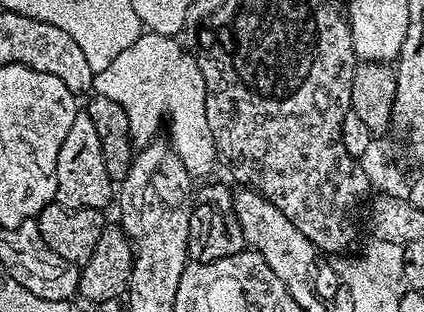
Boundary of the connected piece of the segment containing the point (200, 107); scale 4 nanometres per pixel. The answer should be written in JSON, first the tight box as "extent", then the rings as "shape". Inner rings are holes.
{"extent":[93,33,218,177],"shape":[[[143,33],[125,53],[113,60],[109,69],[101,69],[94,72],[93,91],[96,95],[109,97],[109,101],[117,101],[121,109],[125,109],[125,117],[129,117],[129,133],[131,142],[136,148],[142,148],[156,138],[160,133],[159,126],[163,118],[168,115],[171,118],[171,137],[169,144],[176,152],[182,163],[193,177],[207,174],[218,160],[218,151],[213,141],[213,133],[209,127],[208,114],[205,113],[207,104],[207,86],[201,74],[198,58],[179,44],[178,38],[169,35],[157,35],[154,33]]]}

